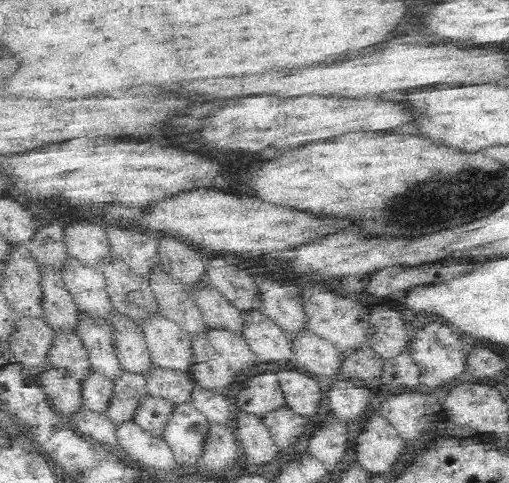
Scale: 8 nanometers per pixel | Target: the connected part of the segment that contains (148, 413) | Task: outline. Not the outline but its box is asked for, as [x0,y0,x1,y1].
[133,395,175,440]

